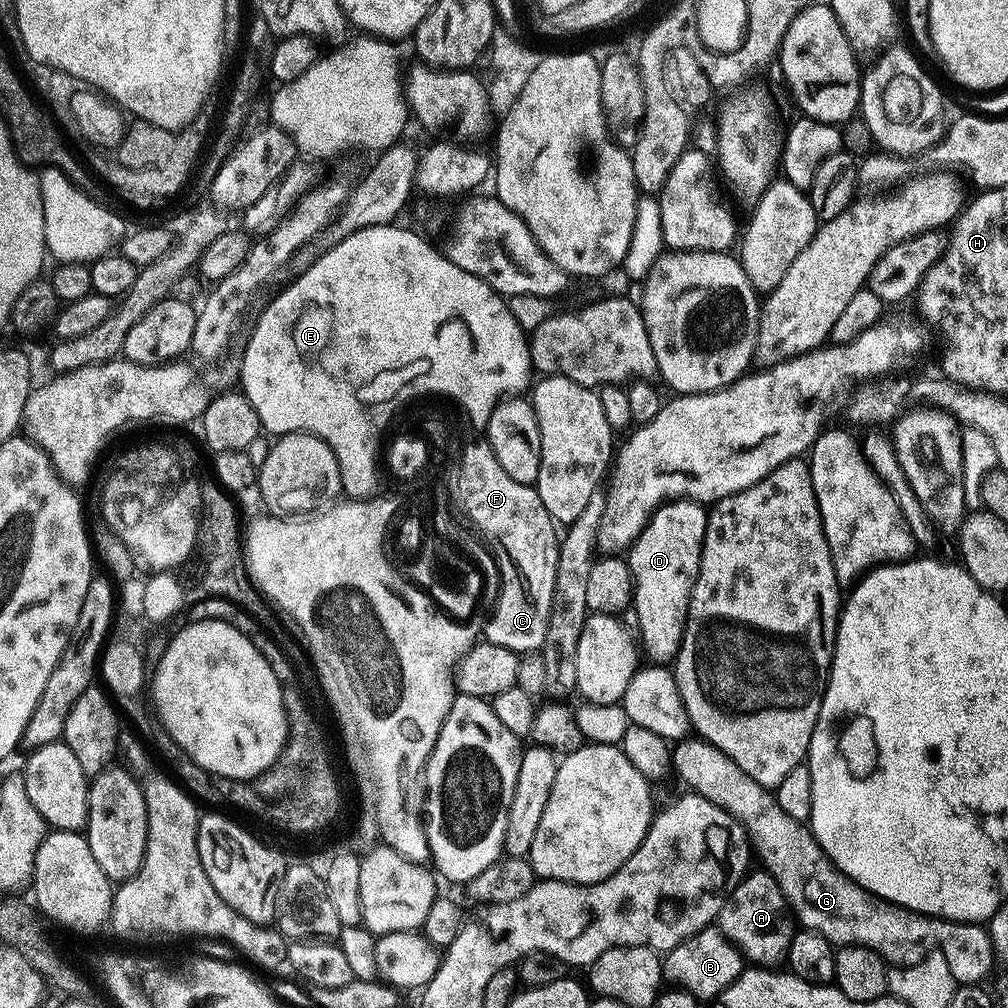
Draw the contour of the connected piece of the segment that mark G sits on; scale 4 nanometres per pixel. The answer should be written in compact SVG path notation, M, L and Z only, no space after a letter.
M685 738L675 745L672 756L674 770L689 784L691 791L697 796L704 796L714 806L718 806L733 821L744 827L756 856L761 860L763 871L772 875L774 882L788 899L789 909L797 921L807 931L817 932L826 938L833 946L862 946L874 950L889 965L909 968L922 962L931 952L937 951L945 942L953 939L956 934L956 924L934 916L924 916L900 904L892 904L881 896L875 896L862 886L858 886L846 873L841 872L833 864L830 857L820 849L820 844L811 831L801 821L790 818L782 806L778 806L775 795L769 789L763 788L742 766L738 766L725 754L721 748L715 748L703 738Z

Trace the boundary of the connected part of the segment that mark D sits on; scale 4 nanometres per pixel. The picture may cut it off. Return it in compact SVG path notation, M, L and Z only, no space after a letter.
M677 498L661 504L648 517L648 525L641 530L638 539L630 545L626 559L634 581L634 613L640 623L638 640L643 655L645 652L653 665L671 665L680 653L707 525L708 512L699 503Z

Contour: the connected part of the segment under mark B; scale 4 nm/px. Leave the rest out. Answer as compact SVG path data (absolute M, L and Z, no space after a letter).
M709 926L695 932L689 940L684 940L676 948L666 953L662 960L667 979L677 980L679 987L688 992L697 1002L715 1001L720 993L726 991L746 964L739 950L722 935L719 927Z

